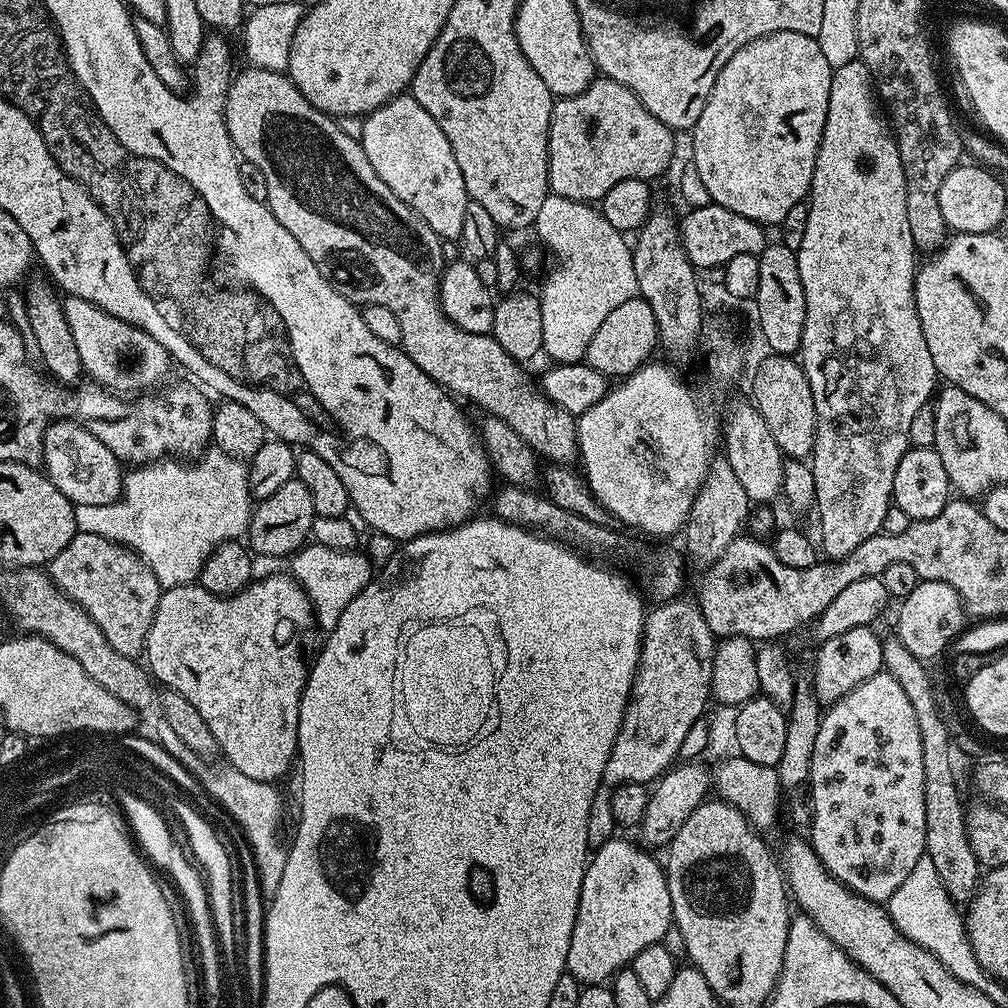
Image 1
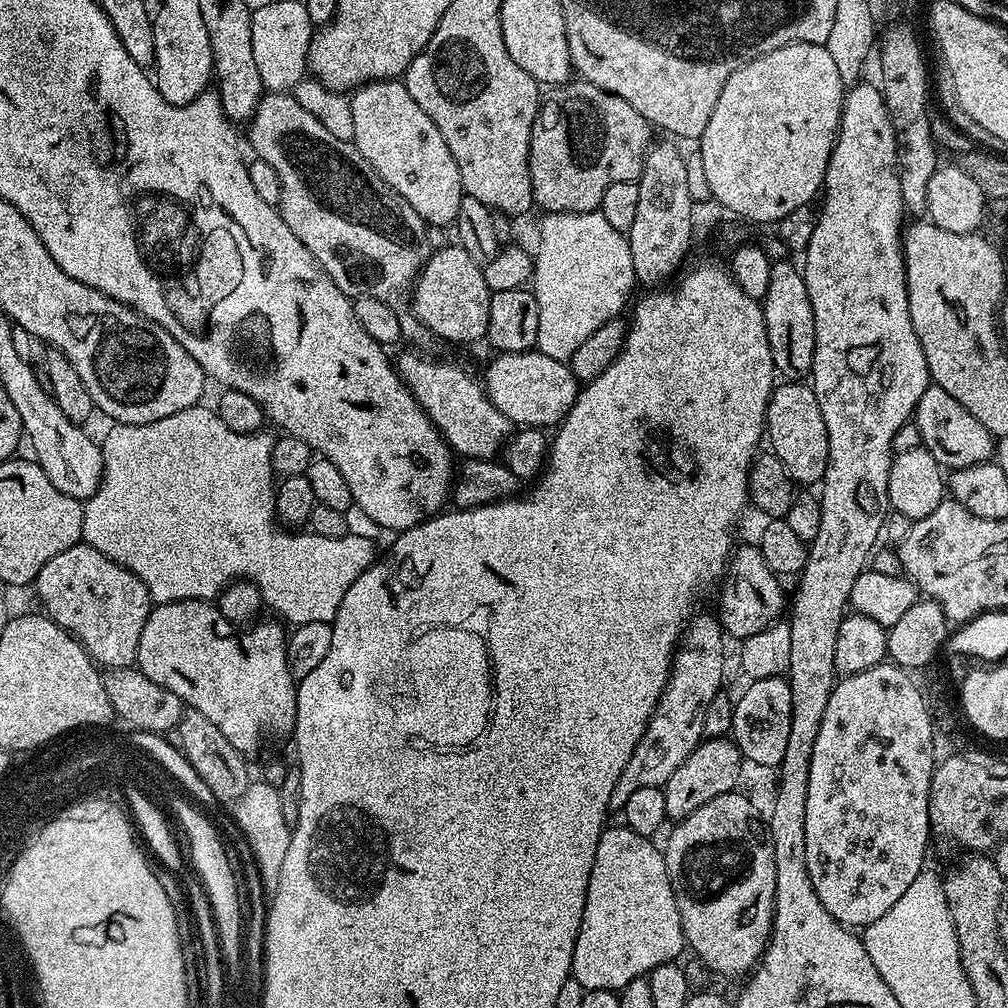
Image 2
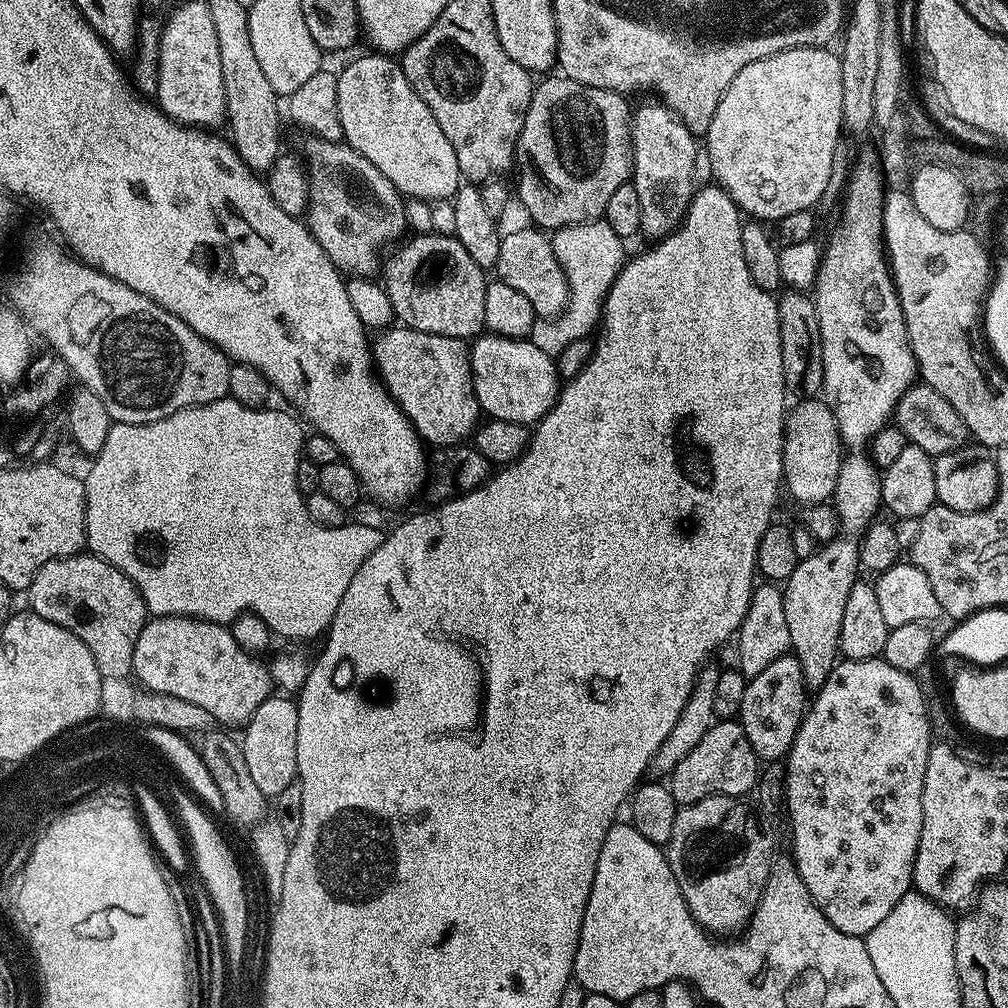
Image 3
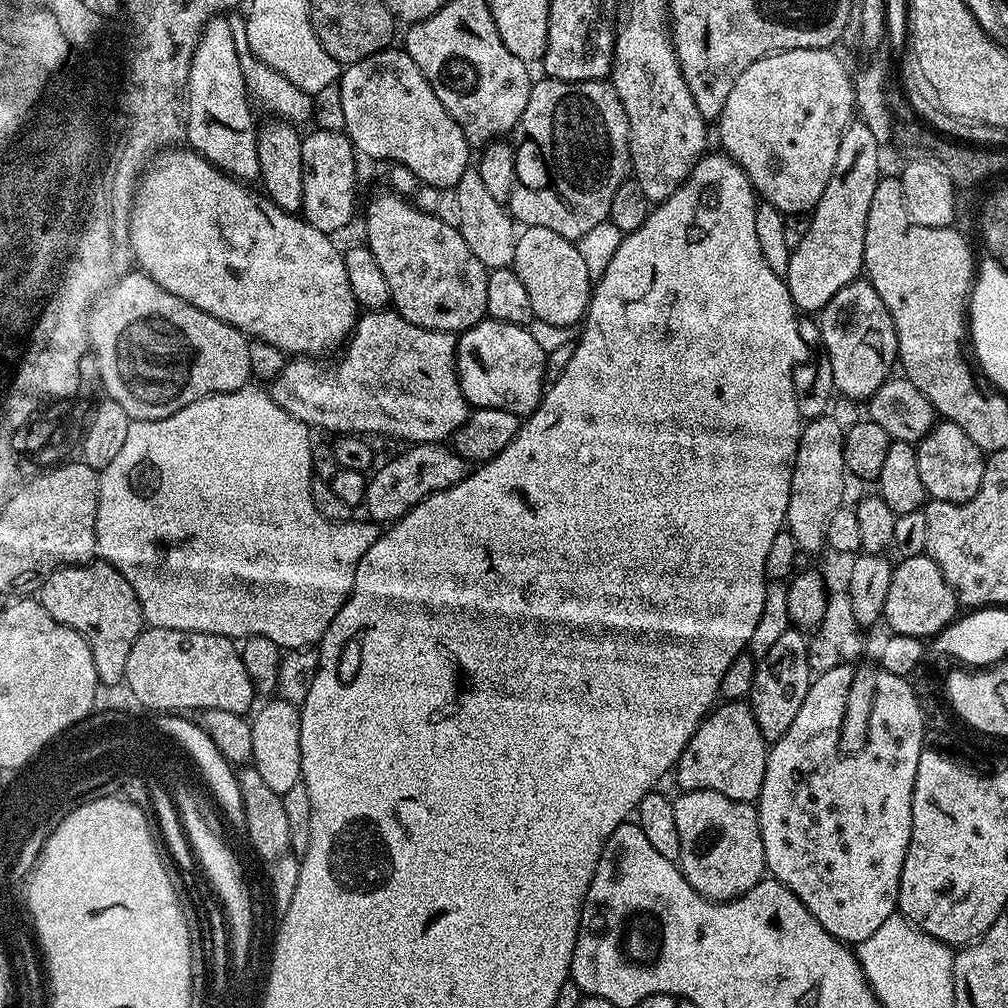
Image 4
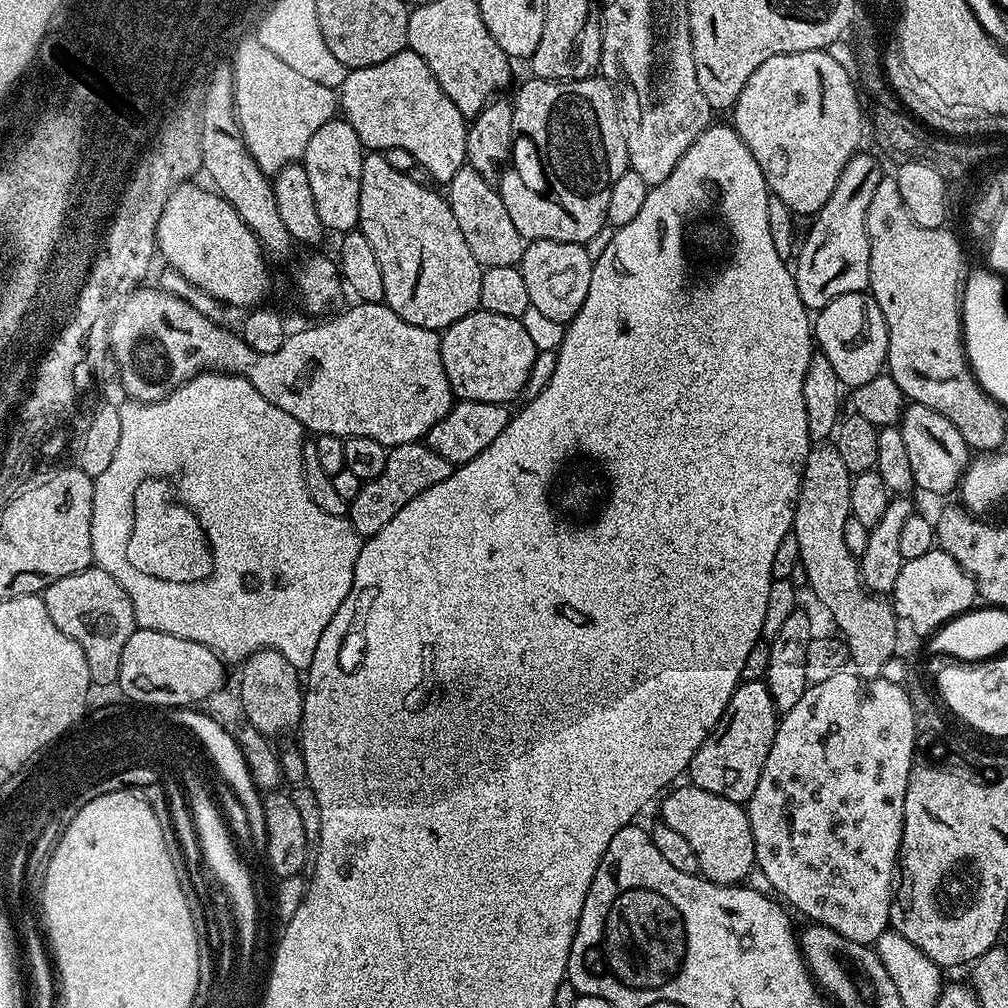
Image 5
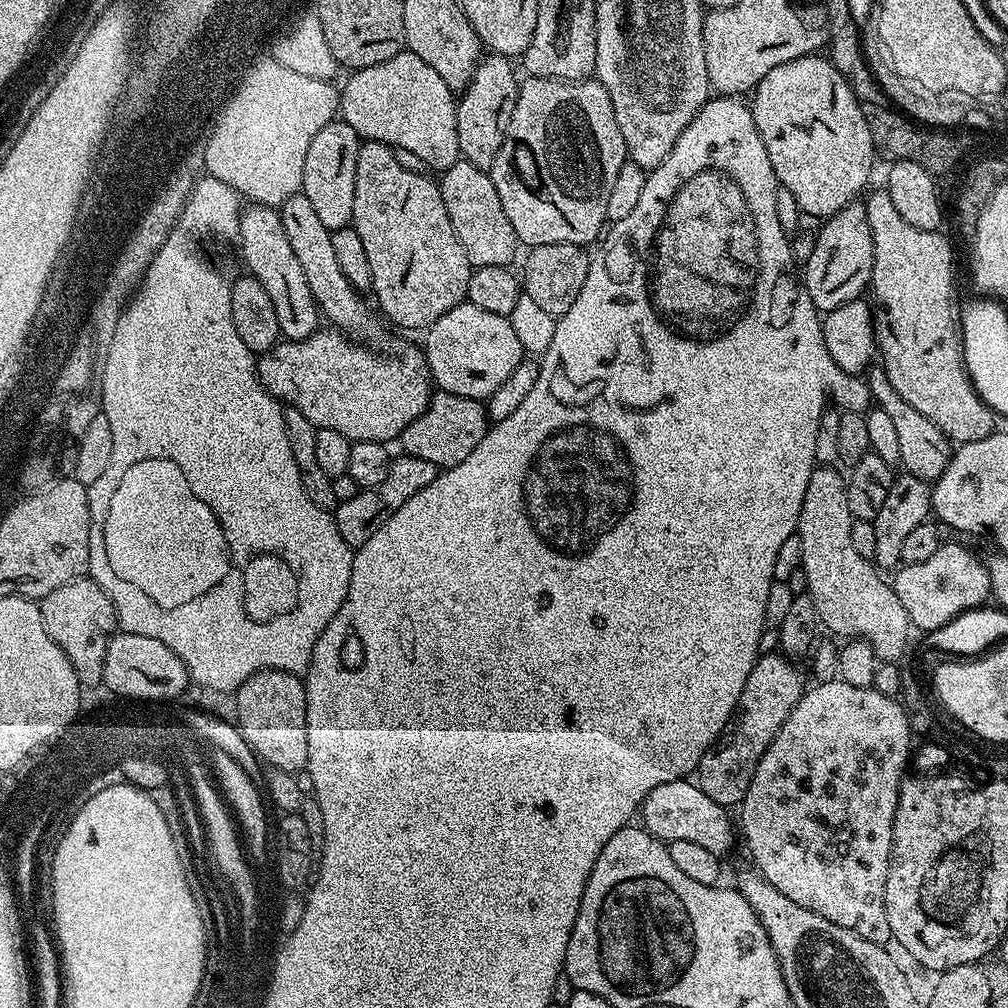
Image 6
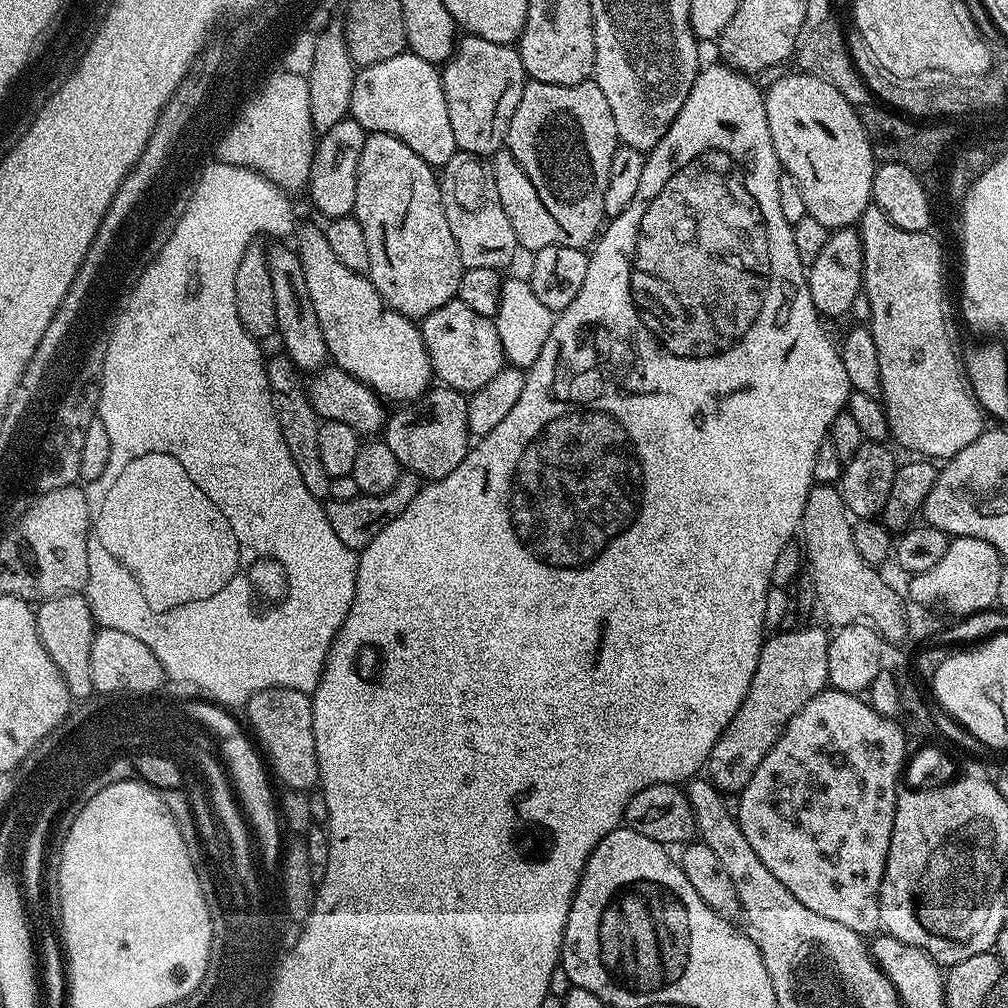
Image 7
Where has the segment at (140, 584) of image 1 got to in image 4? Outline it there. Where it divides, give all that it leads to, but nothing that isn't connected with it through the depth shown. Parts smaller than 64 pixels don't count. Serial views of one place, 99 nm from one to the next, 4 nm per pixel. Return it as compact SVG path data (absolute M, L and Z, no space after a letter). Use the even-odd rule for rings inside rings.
M89 562L86 564L69 564L66 568L60 568L56 572L51 572L44 579L43 584L38 589L38 599L40 605L62 626L72 628L84 637L86 646L90 646L90 654L94 658L94 670L96 671L97 681L104 684L105 689L112 690L124 684L124 675L126 674L126 662L130 658L130 650L134 642L144 631L146 625L144 615L140 609L138 598L134 594L134 586L122 578L122 574L113 564L103 562Z

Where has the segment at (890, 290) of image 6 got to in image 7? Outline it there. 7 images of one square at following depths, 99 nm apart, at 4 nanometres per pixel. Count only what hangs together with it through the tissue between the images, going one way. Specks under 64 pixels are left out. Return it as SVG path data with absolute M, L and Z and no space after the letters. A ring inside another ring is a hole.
M874 203L861 214L858 231L864 251L862 292L866 300L868 296L868 312L872 315L870 327L874 347L878 350L880 371L879 399L888 413L891 439L909 448L912 454L947 462L985 432L986 416L972 392L962 354L960 358L952 312L944 305L944 256L940 253L940 244L932 237L931 231L911 232L894 226L894 222L890 222L890 218L886 218Z

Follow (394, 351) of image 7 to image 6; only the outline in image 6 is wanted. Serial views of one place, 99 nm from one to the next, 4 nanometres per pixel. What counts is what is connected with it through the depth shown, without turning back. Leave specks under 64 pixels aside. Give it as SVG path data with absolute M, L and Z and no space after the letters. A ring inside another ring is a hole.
M302 194L294 195L281 204L278 211L290 247L294 249L294 255L298 257L298 263L306 273L306 282L310 282L310 294L314 294L321 317L327 323L329 320L333 329L343 332L353 341L363 342L368 346L375 345L375 340L384 332L383 326L380 325L381 317L374 311L373 305L368 305L364 301L367 299L357 292L354 286L350 286L350 282L346 282L346 274L342 274L342 269L338 267L338 257L334 255L332 233L326 226L322 226L310 198Z

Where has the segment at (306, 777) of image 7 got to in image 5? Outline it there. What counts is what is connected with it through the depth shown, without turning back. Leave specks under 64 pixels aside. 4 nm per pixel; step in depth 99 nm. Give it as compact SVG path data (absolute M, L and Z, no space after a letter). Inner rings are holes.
M263 648L254 654L247 656L239 665L240 668L240 708L244 711L244 720L253 724L259 732L269 738L277 738L283 732L288 732L297 727L300 723L301 716L304 715L304 693L302 687L302 676L297 668L290 662L286 662L286 658L282 654L278 654L278 650L273 648Z

